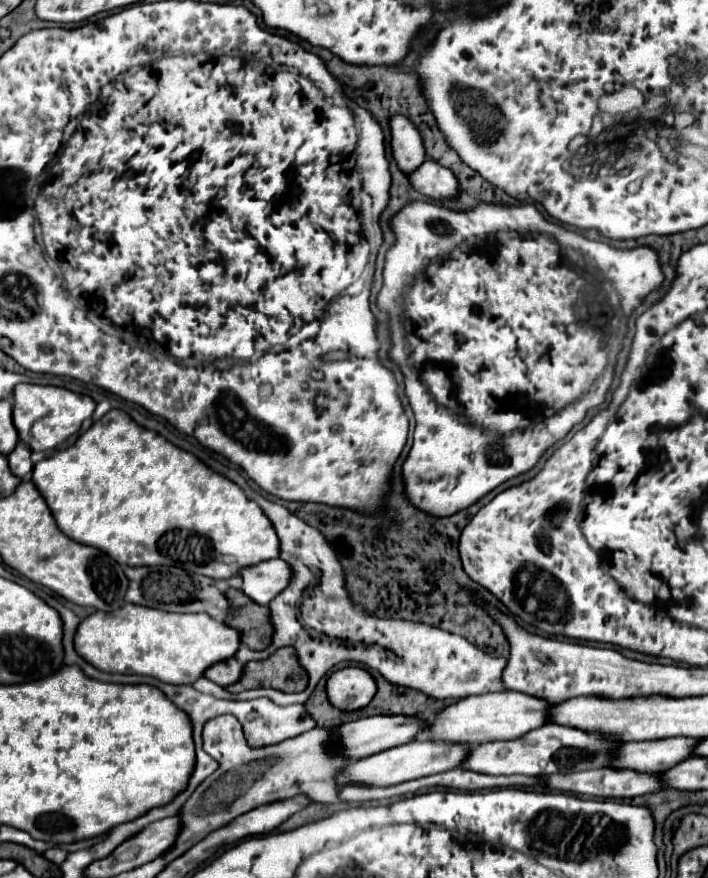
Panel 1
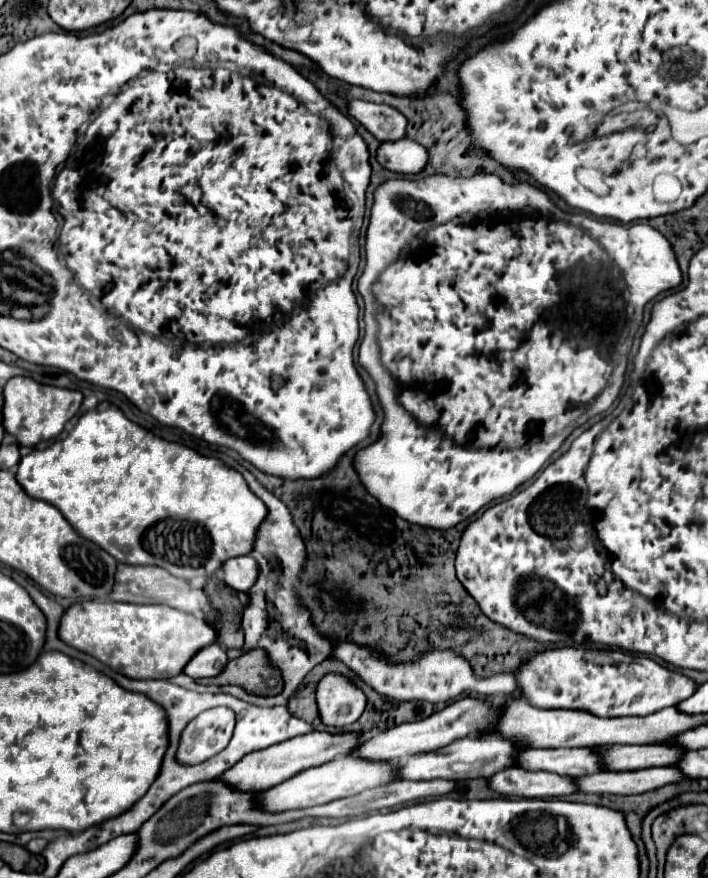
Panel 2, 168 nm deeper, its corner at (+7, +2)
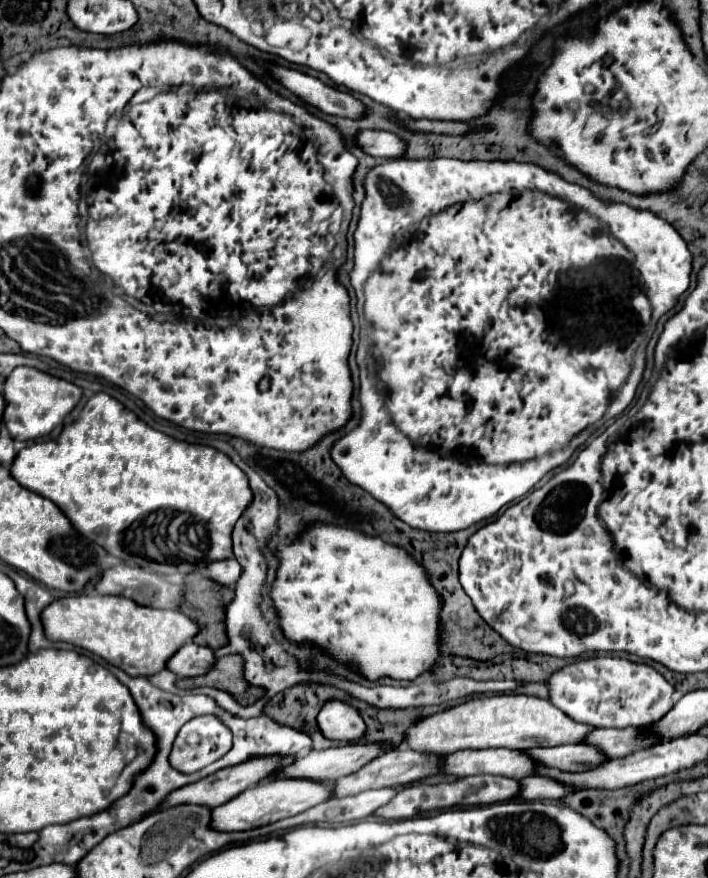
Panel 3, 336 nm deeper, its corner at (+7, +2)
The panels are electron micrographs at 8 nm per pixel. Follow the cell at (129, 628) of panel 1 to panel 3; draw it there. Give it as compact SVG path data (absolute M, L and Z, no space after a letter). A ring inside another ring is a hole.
M67 596L55 600L41 612L41 624L49 640L85 648L129 676L151 676L163 670L167 660L199 630L179 610L147 608L123 596Z

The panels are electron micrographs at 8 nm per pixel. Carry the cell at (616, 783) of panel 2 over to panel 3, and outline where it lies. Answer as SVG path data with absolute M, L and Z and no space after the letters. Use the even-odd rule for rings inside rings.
M527 776L525 780L519 780L519 784L521 788L515 796L519 800L559 800L575 792L571 786L541 776Z

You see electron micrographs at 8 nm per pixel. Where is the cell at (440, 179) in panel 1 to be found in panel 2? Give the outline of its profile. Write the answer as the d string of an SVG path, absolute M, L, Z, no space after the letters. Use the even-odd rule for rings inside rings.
M403 138L399 142L393 144L381 144L379 152L377 152L377 160L383 168L397 172L397 174L419 174L427 162L429 162L429 154L425 148L421 148L421 144Z

